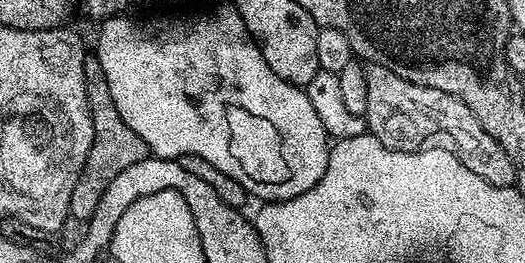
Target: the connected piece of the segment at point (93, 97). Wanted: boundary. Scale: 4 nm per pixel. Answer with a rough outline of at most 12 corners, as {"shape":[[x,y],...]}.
{"shape":[[87,56],[94,142],[72,187],[70,217],[89,222],[108,183],[145,161],[120,119],[97,56]]}

